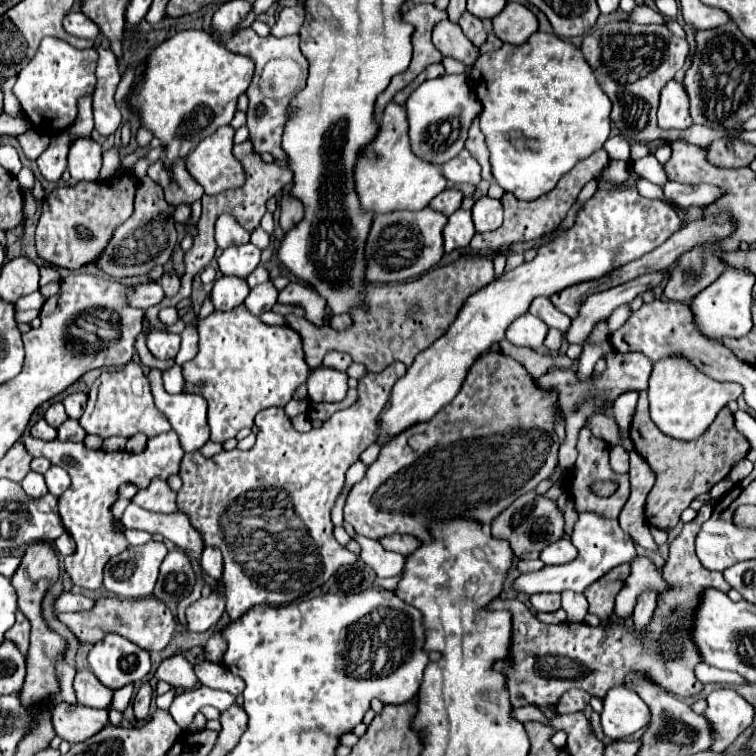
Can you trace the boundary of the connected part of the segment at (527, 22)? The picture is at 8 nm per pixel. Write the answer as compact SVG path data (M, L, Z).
M506 3L506 7L492 19L494 33L504 43L522 45L526 39L538 31L536 15L520 3Z

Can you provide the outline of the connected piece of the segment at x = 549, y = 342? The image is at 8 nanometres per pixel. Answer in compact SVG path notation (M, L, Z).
M550 329L548 331L548 335L546 335L546 341L544 341L544 345L548 347L548 349L552 349L552 351L558 351L560 349L560 345L562 345L562 333L560 331L556 331L556 329Z

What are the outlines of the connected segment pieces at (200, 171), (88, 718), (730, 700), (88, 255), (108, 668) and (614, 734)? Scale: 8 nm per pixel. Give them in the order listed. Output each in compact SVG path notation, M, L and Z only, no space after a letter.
M220 127L208 139L202 139L192 155L186 157L188 173L204 187L206 195L240 187L244 183L244 169L232 155L234 129Z
M56 703L52 709L52 725L56 735L68 743L80 743L96 735L108 725L108 709L92 709L80 703Z
M718 687L708 697L706 717L710 719L716 741L712 751L724 751L754 721L754 707L734 689Z
M126 169L126 173L114 175L108 181L82 181L50 191L42 201L42 215L36 227L36 251L44 263L64 269L80 269L88 263L96 263L116 227L132 215L136 187L136 175Z
M114 633L106 635L90 649L88 663L100 683L110 689L138 683L150 673L148 651Z
M614 687L604 697L602 731L610 739L624 739L644 729L650 719L650 707L628 687Z

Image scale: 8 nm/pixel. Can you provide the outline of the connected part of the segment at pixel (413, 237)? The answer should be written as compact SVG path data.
M424 207L420 211L392 211L392 215L376 215L366 243L366 277L370 283L400 283L432 269L444 255L442 229L446 215Z

